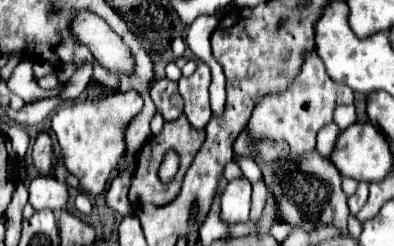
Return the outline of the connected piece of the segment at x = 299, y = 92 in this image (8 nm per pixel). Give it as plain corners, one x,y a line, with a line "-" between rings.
311,53
305,57
303,69
299,77
291,83
287,93
279,97
265,97
261,103
253,109
253,115
249,119
247,127
253,131
253,135
267,135
269,139
285,139
293,153
305,153
315,149
315,135
321,127
333,121
333,109
337,105
351,105
353,103
353,89
345,83
335,83
317,53

